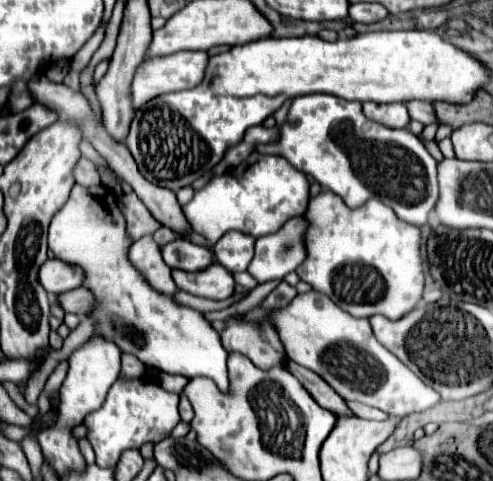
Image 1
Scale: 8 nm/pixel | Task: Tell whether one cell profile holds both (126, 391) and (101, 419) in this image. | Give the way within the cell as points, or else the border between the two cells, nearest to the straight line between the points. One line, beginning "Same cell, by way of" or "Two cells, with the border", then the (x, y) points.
Same cell, by way of (117, 423)

